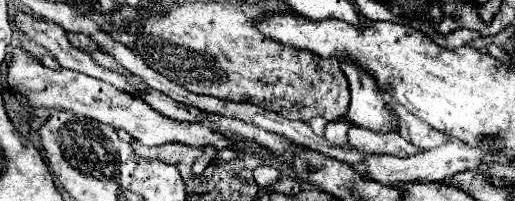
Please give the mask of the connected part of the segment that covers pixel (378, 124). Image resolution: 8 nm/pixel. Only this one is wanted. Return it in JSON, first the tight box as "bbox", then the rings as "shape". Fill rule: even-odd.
{"bbox":[342,61,398,131],"shape":[[[342,61],[342,71],[350,83],[350,109],[348,119],[358,125],[372,131],[392,131],[398,125],[398,119],[394,111],[388,107],[388,103],[380,97],[380,89],[376,81],[358,69],[356,65]]]}

